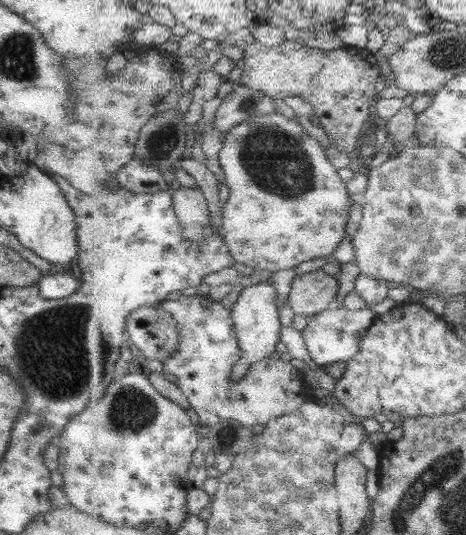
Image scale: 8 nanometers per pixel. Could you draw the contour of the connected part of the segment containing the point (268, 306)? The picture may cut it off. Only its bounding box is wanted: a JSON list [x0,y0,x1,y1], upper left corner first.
[231,281,283,381]

